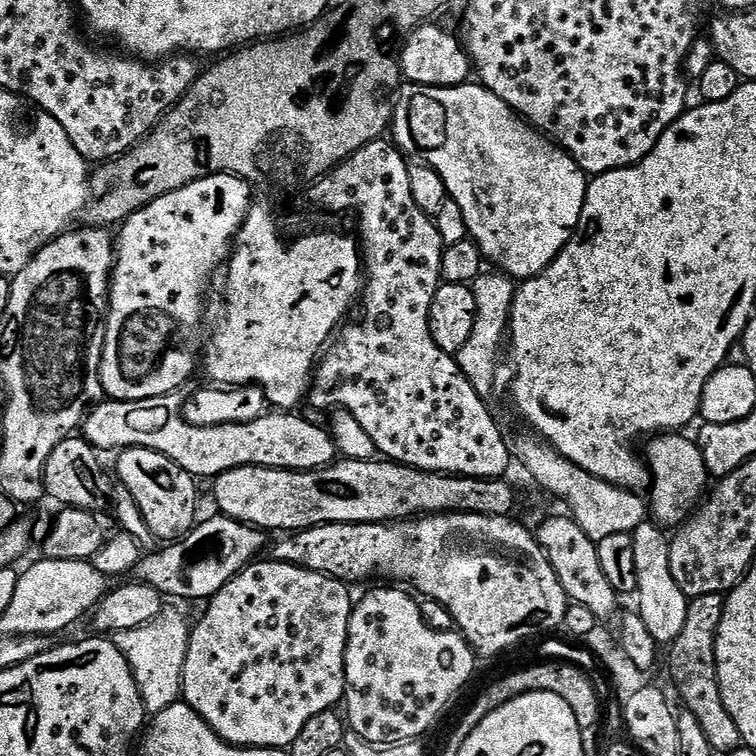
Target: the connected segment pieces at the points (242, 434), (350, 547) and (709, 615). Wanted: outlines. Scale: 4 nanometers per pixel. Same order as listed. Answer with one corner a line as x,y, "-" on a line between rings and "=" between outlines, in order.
171,392
158,398
138,400
104,400
91,409
82,425
82,434
97,451
123,450
126,448
152,449
178,462
194,478
213,479
222,473
242,466
264,466
282,470
310,470
324,468
338,456
336,441
331,433
294,412
268,412
248,423
228,423
210,427
198,427
188,423
182,416
183,393
=
449,512
447,514
425,514
419,518
409,518
387,524
319,524
313,528
287,533
279,538
282,539
273,546
272,552
270,548
270,556
271,559
286,564
298,565
300,568
315,572
325,572
327,576
345,582
368,580
371,576
393,576
396,580
409,580
421,592
419,594
421,597
442,602
442,606
446,606
450,610
453,625
481,657
496,656
499,652
504,652
507,648
512,648
515,644
520,644
523,640
538,635
539,632
552,632
556,627
559,629
563,625
564,616
570,607
566,590
562,590
562,582
558,582
558,574
554,574
554,566
550,566
550,562
540,548
540,543
537,542
535,535
531,531
527,532
512,516
483,516
473,512
=
721,594
691,597
686,610
686,623
683,624
678,638
674,638
674,642
666,648
672,684
684,703
683,707
694,714
694,718
698,718
698,726
702,726
702,734
706,734
706,742
710,742
712,751
716,754
730,754
744,744
738,725
734,723
734,718
730,718
730,710
726,710
726,702
722,702
722,690
718,686
716,639
723,609
724,596

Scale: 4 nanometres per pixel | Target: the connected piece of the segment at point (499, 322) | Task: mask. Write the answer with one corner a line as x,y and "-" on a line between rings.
499,270
481,271
479,278
470,285
476,303
476,317
474,318
474,334
462,346
462,350
455,353
456,362
462,374
474,386
480,396
491,397
492,387
496,384
496,371
500,368
500,347
505,347
506,337
510,332
508,315
516,297
517,281
510,276
505,276

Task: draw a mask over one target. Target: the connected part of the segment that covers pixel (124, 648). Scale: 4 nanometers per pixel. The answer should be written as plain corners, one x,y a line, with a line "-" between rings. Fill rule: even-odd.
169,610
162,611
148,624
115,633
114,642
132,667
132,673
138,682
138,690
144,699
145,713
161,712
181,699
189,635
190,624
184,621
183,614

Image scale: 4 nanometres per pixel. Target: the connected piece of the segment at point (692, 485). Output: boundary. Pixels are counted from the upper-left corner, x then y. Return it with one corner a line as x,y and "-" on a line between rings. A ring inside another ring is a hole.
681,433
660,434
647,443
646,462
652,475
648,508
653,521
664,528
679,527
688,519
703,497
706,480
710,478
699,445
683,436

